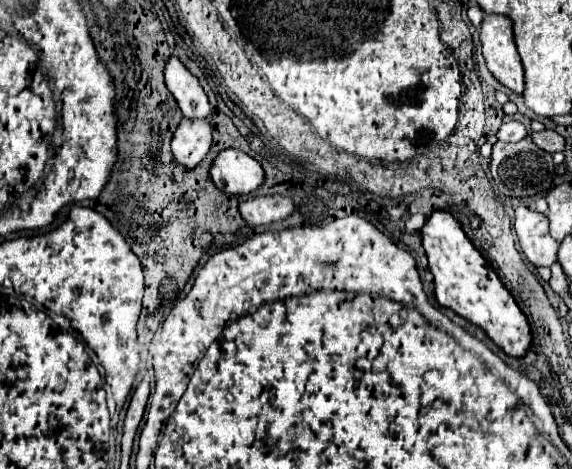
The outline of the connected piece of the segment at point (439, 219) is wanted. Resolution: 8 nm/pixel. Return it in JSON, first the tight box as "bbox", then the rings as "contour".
{"bbox":[420,210,532,356],"contour":[[[434,210],[424,222],[420,238],[428,258],[428,268],[434,274],[434,296],[440,306],[450,308],[480,326],[508,356],[524,356],[532,342],[530,324],[498,274],[464,234],[460,222],[446,210]]]}

